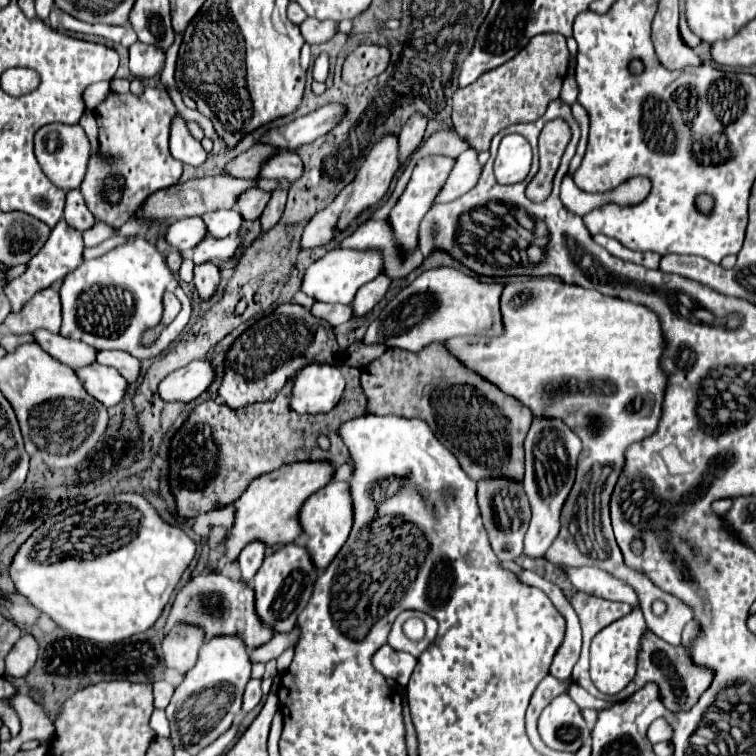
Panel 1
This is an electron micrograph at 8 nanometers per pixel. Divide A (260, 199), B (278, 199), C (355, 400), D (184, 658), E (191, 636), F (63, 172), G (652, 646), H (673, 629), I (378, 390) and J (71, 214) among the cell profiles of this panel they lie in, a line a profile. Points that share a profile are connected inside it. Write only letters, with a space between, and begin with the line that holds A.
A
B
C
D E
F
G
H
I
J

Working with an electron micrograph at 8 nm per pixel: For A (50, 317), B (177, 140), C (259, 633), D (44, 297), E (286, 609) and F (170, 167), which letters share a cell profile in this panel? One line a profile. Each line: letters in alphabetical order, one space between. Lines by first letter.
A D
B
C
E
F

